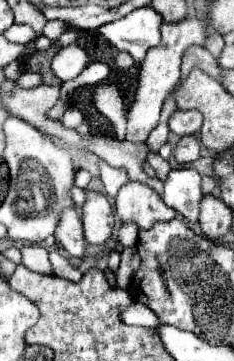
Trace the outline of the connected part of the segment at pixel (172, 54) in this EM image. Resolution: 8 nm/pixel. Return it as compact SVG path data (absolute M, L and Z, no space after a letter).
M197 16L181 20L179 24L163 24L159 46L149 48L149 52L139 68L139 84L137 84L129 114L127 114L127 140L147 140L149 132L159 124L163 102L179 84L181 54L191 44L203 44L203 42L205 42L205 24Z

